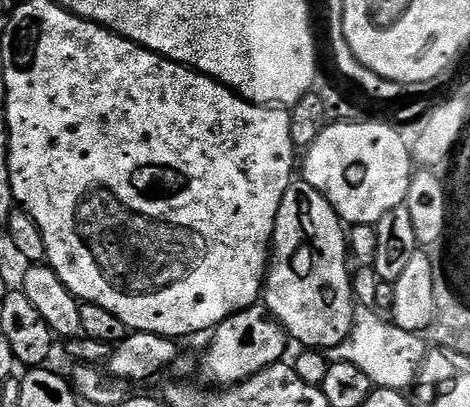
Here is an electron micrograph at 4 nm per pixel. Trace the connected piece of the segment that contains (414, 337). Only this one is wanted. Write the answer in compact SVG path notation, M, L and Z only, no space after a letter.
M359 307L356 308L355 322L351 324L349 335L340 345L329 350L329 357L331 361L353 363L353 367L365 371L372 386L407 391L414 386L419 371L429 356L428 342L423 340L420 334L401 331L401 327L394 325L374 308Z

